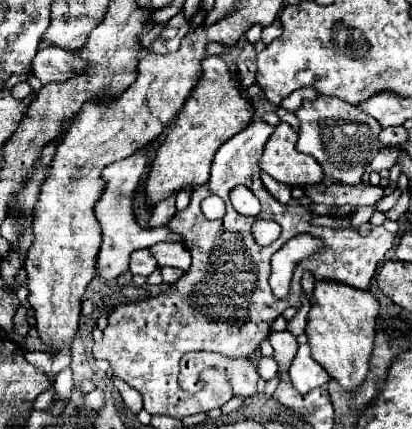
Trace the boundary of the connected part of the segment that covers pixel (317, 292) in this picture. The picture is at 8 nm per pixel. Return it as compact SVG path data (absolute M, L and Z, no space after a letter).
M338 282L314 284L304 334L308 336L312 358L334 380L338 380L344 390L356 390L368 374L368 360L374 348L376 314L378 302L368 290L352 290L352 286L340 286Z

